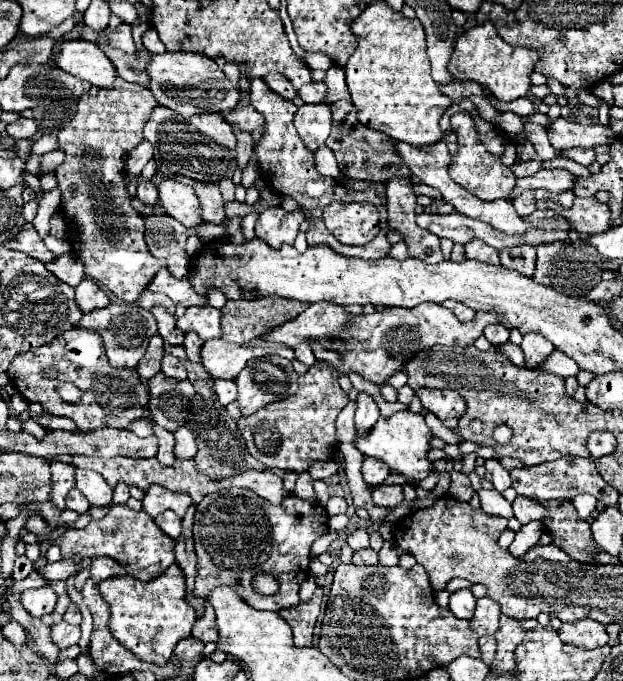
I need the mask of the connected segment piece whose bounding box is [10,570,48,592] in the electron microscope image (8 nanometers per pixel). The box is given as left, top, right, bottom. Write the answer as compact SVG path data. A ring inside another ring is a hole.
M34 570L28 578L24 578L24 580L20 580L20 582L12 582L10 588L14 588L16 592L24 592L24 590L28 590L28 588L40 588L40 586L44 586L44 584L48 584L48 580L46 580L40 572Z

